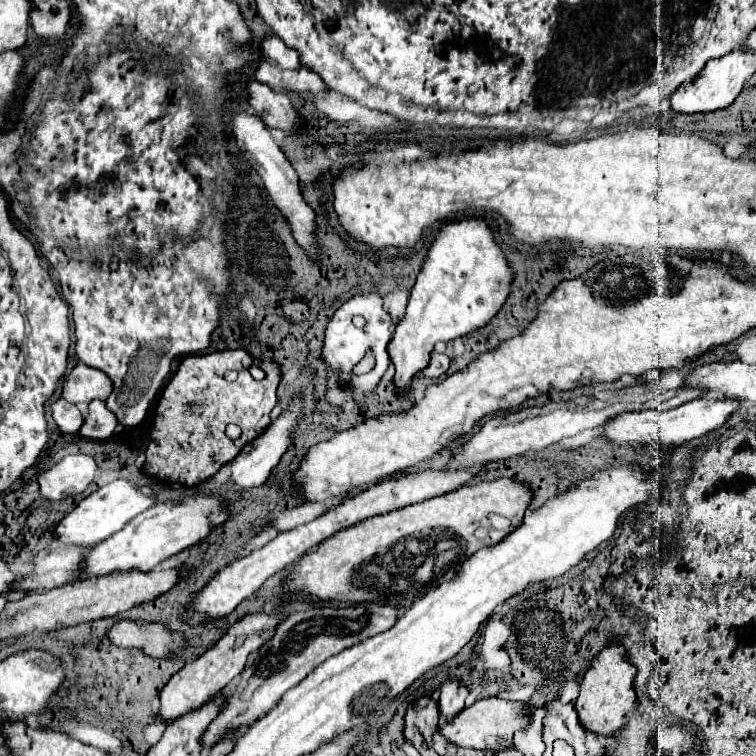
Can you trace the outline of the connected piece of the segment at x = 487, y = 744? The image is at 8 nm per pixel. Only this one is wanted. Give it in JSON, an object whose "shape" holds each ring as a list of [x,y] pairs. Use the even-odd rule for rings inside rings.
{"shape":[[[486,698],[474,702],[470,708],[464,708],[458,712],[452,720],[440,720],[438,734],[444,736],[448,742],[464,748],[476,748],[476,750],[504,750],[512,746],[512,734],[516,730],[528,728],[528,708],[514,710],[514,704],[510,700],[500,698]]]}

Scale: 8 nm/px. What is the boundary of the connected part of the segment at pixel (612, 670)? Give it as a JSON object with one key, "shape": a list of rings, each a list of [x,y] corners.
{"shape":[[[610,644],[608,648],[604,648],[596,660],[592,662],[590,670],[586,672],[582,684],[580,684],[580,696],[576,702],[576,712],[580,718],[580,724],[604,738],[614,738],[638,712],[638,698],[636,692],[632,688],[634,680],[632,676],[636,676],[636,668],[632,664],[628,664],[624,660],[624,648],[618,644]]]}

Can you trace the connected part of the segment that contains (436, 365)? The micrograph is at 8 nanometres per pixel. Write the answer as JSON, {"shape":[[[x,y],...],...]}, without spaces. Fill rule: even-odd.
{"shape":[[[432,352],[430,364],[428,364],[428,368],[422,374],[428,376],[428,378],[440,378],[440,376],[444,376],[448,372],[448,368],[450,368],[450,358],[446,354]]]}

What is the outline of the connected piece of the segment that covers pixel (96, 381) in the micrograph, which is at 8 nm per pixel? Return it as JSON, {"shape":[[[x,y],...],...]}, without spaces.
{"shape":[[[78,362],[64,380],[62,398],[72,404],[90,404],[92,400],[108,400],[110,392],[112,380],[102,370]]]}

